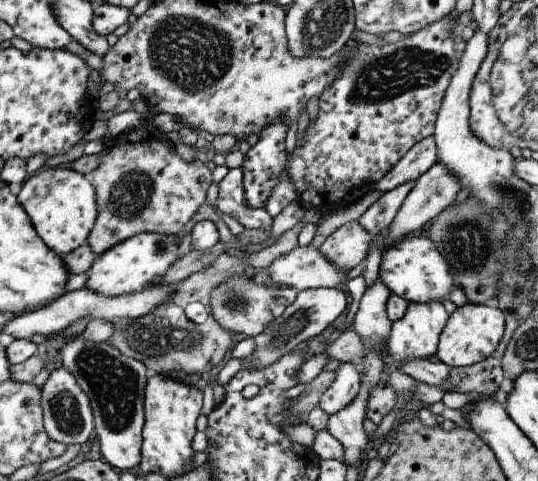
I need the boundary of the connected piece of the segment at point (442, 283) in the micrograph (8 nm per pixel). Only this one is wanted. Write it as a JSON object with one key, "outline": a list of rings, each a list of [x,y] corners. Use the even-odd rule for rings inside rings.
{"outline":[[[424,232],[404,238],[402,242],[385,248],[380,262],[379,276],[388,286],[390,293],[405,298],[406,302],[416,302],[416,304],[443,302],[445,296],[450,296],[456,287],[448,262],[444,260],[442,252],[436,248],[436,242],[432,242],[432,238],[428,238]]]}

